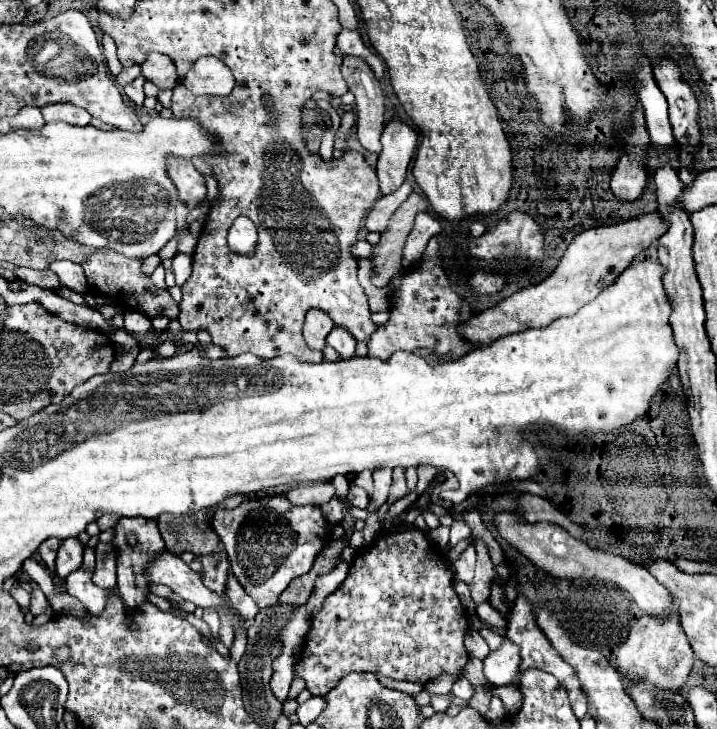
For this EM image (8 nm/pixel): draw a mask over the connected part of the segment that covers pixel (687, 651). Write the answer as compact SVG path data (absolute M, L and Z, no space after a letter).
M672 613L666 621L644 615L632 627L626 643L618 649L616 671L620 675L626 675L626 679L632 683L648 681L662 691L678 693L686 683L692 663L694 663L694 653L692 653L692 647L688 645L688 639L680 627L678 613Z

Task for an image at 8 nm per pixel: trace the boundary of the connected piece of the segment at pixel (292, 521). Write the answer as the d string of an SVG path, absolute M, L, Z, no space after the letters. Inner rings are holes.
M284 495L262 497L262 499L254 497L254 499L244 501L236 509L220 509L214 513L212 527L228 553L232 575L246 589L246 593L256 601L260 611L266 607L272 607L278 601L280 593L290 585L292 579L310 571L316 555L320 553L320 549L326 543L326 535L328 535L328 523L318 507L312 507L312 505L296 507Z

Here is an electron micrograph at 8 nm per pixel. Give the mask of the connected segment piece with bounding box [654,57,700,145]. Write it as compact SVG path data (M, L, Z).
M660 59L654 67L654 77L668 101L670 123L674 129L674 137L678 141L688 141L696 145L700 141L700 127L698 127L698 101L694 91L680 79L680 71L674 61Z

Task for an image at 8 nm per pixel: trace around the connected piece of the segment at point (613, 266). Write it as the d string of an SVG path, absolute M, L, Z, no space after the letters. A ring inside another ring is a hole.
M652 211L616 225L602 225L578 233L578 237L574 237L568 245L562 261L558 263L552 275L548 275L538 285L520 289L518 293L486 309L484 313L462 321L458 325L460 337L472 343L474 347L486 347L504 335L526 331L532 327L544 327L558 317L576 313L576 309L592 301L604 287L616 281L616 277L632 263L632 259L646 247L650 247L654 241L658 241L666 231L666 217L662 217L660 211Z

